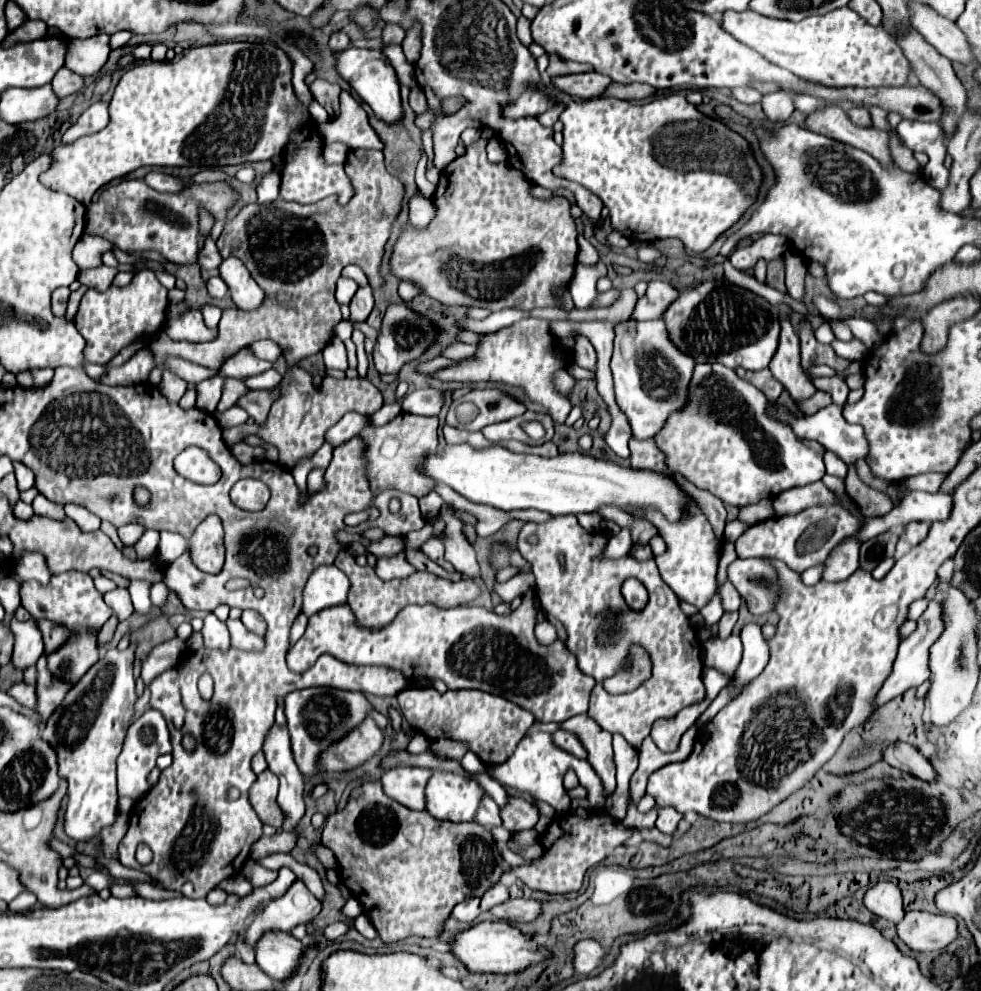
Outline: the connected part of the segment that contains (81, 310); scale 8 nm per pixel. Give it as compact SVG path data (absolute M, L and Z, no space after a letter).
M140 271L126 287L110 287L108 291L88 289L80 299L74 325L86 341L84 357L90 363L106 365L120 349L138 337L154 337L164 329L168 309L168 291L160 285L152 271Z

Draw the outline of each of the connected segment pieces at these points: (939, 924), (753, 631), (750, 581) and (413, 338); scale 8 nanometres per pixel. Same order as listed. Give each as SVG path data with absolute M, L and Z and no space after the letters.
M906 911L898 923L898 937L914 951L942 951L958 937L956 919L928 911Z
M748 623L742 633L740 633L740 639L742 639L742 645L744 645L744 657L742 657L742 663L736 671L736 681L722 689L722 693L708 705L708 709L698 717L698 725L704 725L706 721L710 721L710 717L716 715L716 711L726 705L726 701L730 701L730 697L734 693L738 693L738 689L742 685L746 685L748 681L752 681L758 673L762 673L762 669L766 667L766 661L768 661L768 651L766 651L766 641L762 637L762 631L760 631L760 625L756 623Z
M736 559L728 565L728 581L748 603L750 613L762 615L774 609L776 571L762 559Z
M406 303L390 305L384 313L382 329L374 347L374 365L378 373L398 373L404 363L416 361L430 345L434 345L436 335L438 335L438 327L430 317L412 311Z

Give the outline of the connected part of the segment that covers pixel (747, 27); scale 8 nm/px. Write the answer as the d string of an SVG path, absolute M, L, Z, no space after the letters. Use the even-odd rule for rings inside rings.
M838 7L826 15L812 15L800 23L764 17L750 9L742 13L726 11L722 15L722 27L770 63L814 83L830 87L880 87L906 85L910 81L912 69L896 39L882 25L870 25L850 7Z

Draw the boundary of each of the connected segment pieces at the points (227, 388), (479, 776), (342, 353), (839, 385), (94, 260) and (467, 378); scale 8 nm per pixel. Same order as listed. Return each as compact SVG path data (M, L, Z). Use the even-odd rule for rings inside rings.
M226 377L224 389L222 389L222 397L220 397L220 403L218 403L216 411L226 411L226 409L230 409L230 407L238 401L238 397L244 395L246 391L248 391L248 387L246 387L242 381L238 381L238 379L234 379L234 377Z
M476 773L476 775L468 775L468 777L474 777L476 783L502 807L506 803L506 789L496 781L492 779L488 773Z
M336 335L330 339L330 343L326 345L326 349L322 353L324 353L324 363L328 369L342 369L342 371L348 369L346 347Z
M834 375L834 377L828 377L828 379L818 377L818 379L812 379L812 383L814 383L816 389L830 393L830 397L832 397L832 401L836 405L844 405L846 403L846 395L848 395L850 389L848 389L846 381L840 375Z
M80 239L78 245L74 247L74 261L80 267L80 271L100 267L102 255L112 249L114 249L114 245L104 239Z
M522 319L520 323L508 329L500 329L498 333L482 335L478 345L480 349L476 351L474 359L442 369L436 373L436 377L442 381L464 381L464 383L500 381L500 383L522 387L528 393L528 397L532 397L532 401L548 409L550 417L556 423L566 421L572 405L564 395L558 395L558 391L552 385L552 373L564 367L562 361L554 357L554 351L562 351L562 347L554 343L554 337L548 331L548 321Z

